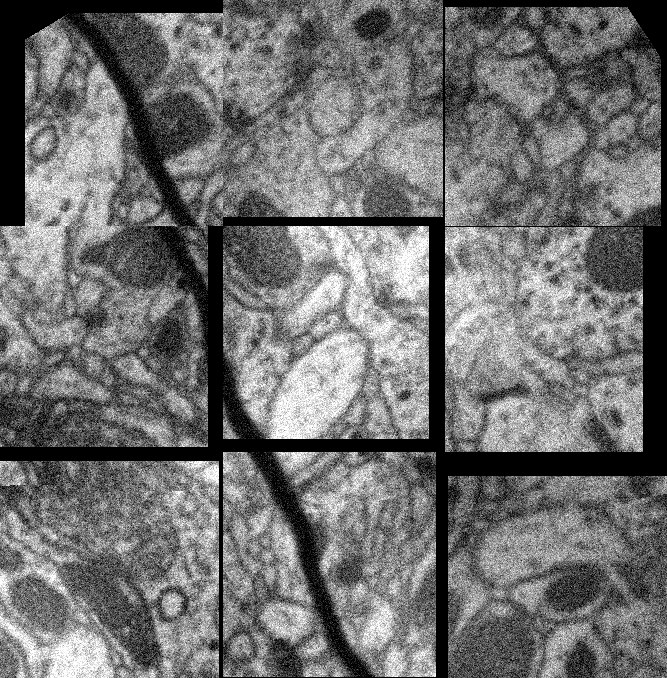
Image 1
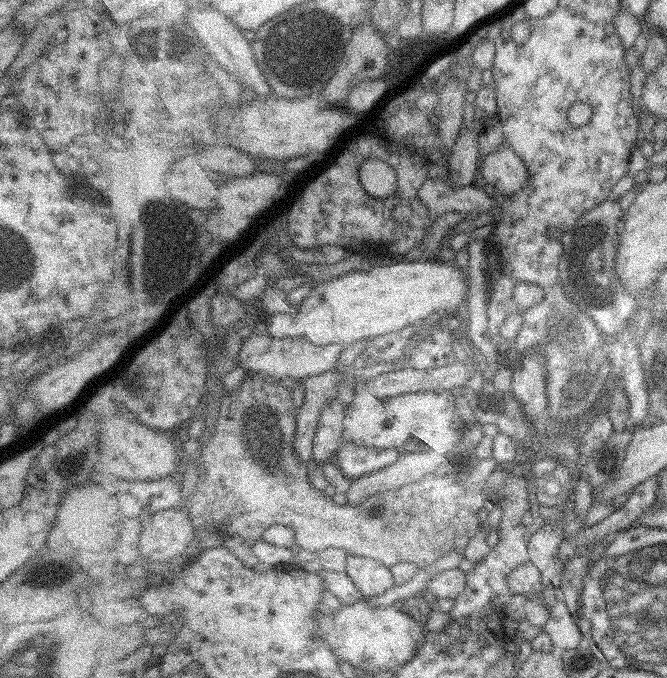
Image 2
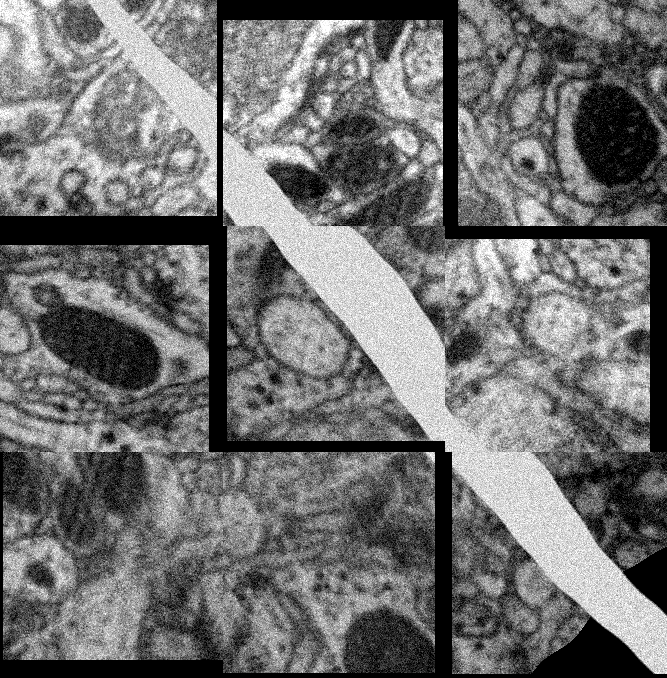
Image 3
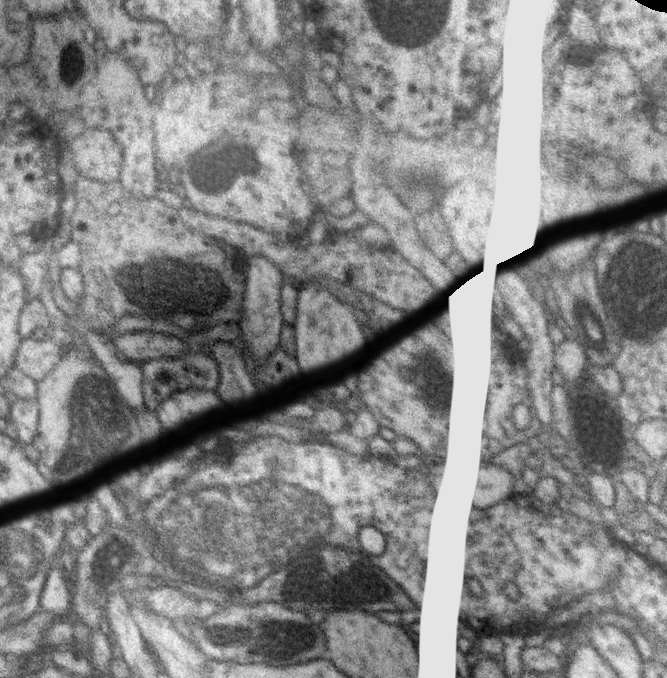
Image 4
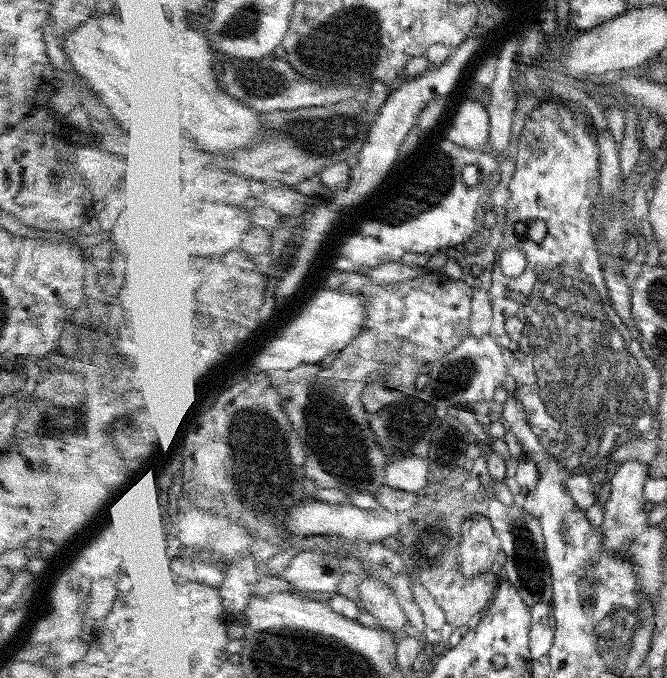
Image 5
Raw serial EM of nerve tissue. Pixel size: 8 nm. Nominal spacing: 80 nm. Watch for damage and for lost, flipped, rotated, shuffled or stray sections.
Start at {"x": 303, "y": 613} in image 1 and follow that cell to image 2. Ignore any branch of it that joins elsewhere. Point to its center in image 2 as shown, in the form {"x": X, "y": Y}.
{"x": 503, "y": 170}

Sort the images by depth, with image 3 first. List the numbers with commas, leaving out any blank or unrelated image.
3, 5, 1, 4, 2

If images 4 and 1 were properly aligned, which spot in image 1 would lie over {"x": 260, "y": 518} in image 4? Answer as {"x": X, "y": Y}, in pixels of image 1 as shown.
{"x": 110, "y": 508}

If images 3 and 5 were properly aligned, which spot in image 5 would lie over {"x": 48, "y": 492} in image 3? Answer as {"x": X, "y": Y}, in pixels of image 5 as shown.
{"x": 309, "y": 70}

